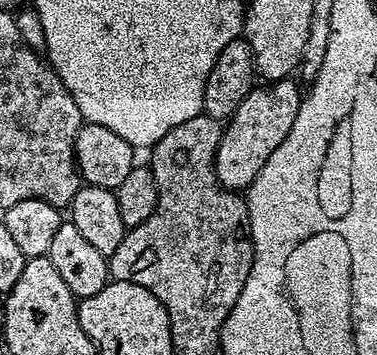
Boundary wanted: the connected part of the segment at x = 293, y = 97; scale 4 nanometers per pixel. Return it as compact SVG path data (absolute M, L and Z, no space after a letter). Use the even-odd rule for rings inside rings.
M284 80L256 85L249 96L241 100L241 108L226 119L215 157L215 175L226 190L246 191L253 180L257 180L257 172L265 168L265 160L269 160L269 156L273 156L274 150L281 145L281 140L289 136L289 128L293 128L293 119L297 117L301 101L301 90L293 83Z

